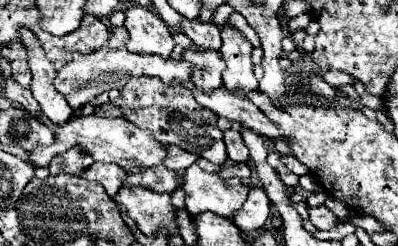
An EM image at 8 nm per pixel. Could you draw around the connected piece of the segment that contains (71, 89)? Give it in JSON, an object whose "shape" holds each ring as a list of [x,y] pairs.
{"shape":[[[114,28],[112,38],[100,50],[96,50],[88,56],[76,54],[76,58],[72,62],[68,62],[68,66],[64,66],[64,70],[58,70],[58,74],[54,78],[54,86],[56,86],[56,90],[60,90],[60,94],[64,94],[64,98],[72,106],[72,110],[80,110],[84,104],[94,100],[94,96],[102,94],[104,90],[120,88],[120,80],[124,82],[126,78],[132,78],[132,76],[138,76],[138,78],[154,76],[154,78],[160,78],[164,84],[170,84],[174,80],[186,82],[192,78],[194,66],[188,60],[174,60],[174,58],[164,60],[160,56],[142,56],[136,52],[128,52],[126,40],[128,40],[126,28]]]}

